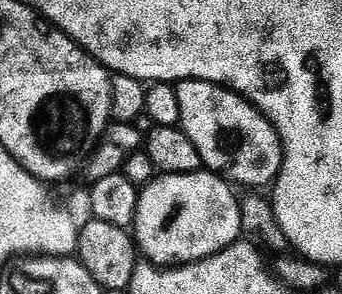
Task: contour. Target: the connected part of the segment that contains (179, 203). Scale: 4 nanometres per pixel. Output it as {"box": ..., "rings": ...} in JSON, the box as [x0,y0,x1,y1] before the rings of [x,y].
{"box":[132,170,241,266],"rings":[[[205,170],[187,176],[155,175],[138,194],[132,235],[139,253],[155,266],[181,266],[239,243],[241,203],[233,191],[222,177]]]}

